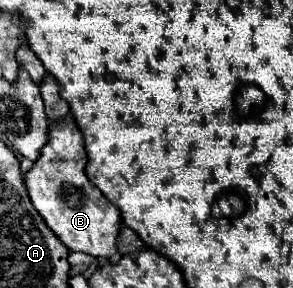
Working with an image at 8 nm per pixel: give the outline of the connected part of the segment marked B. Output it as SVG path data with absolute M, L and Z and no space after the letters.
M74 119L50 125L50 141L42 149L40 161L24 175L30 201L42 215L44 223L70 249L92 257L112 257L118 251L118 233L122 227L120 209L110 203L102 191L92 185L84 173L88 155L84 137Z

